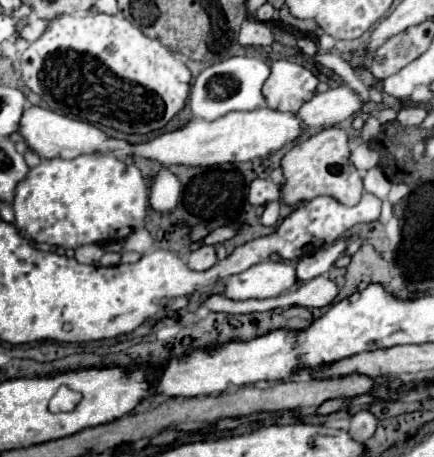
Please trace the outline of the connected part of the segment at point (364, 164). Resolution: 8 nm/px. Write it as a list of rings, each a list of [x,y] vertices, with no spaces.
[[[357,144],[353,148],[353,152],[351,152],[351,160],[353,160],[353,164],[359,170],[369,170],[369,168],[373,168],[379,162],[379,154],[373,152],[373,150],[369,150],[369,146]]]

